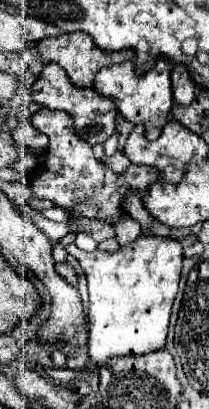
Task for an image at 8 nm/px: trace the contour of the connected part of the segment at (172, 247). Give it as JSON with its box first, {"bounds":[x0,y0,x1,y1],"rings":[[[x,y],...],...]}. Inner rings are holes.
{"bounds":[47,237,183,379],"rings":[[[137,237],[117,253],[79,251],[75,245],[65,247],[77,257],[89,281],[89,367],[59,369],[47,367],[51,379],[77,379],[83,373],[97,375],[101,365],[121,355],[145,355],[165,349],[171,307],[177,295],[183,249],[177,239]]]}

